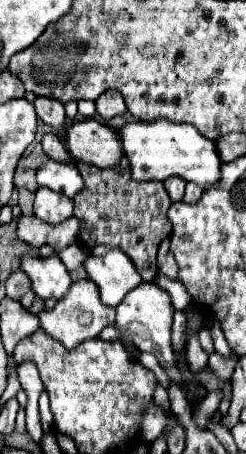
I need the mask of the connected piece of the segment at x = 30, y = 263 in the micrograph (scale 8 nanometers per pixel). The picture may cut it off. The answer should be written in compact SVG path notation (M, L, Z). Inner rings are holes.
M23 254L21 256L21 266L19 266L27 278L31 280L33 292L47 300L47 298L63 298L71 286L71 278L67 274L67 268L57 256L49 258L39 258L35 254Z

